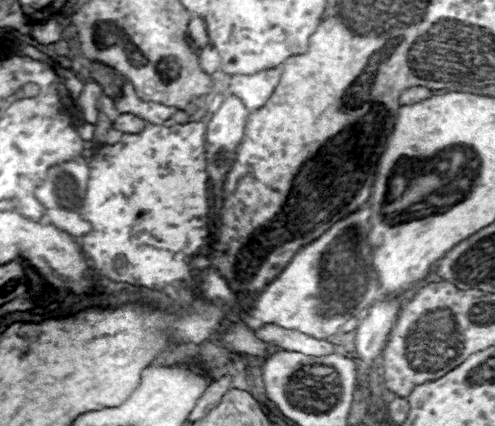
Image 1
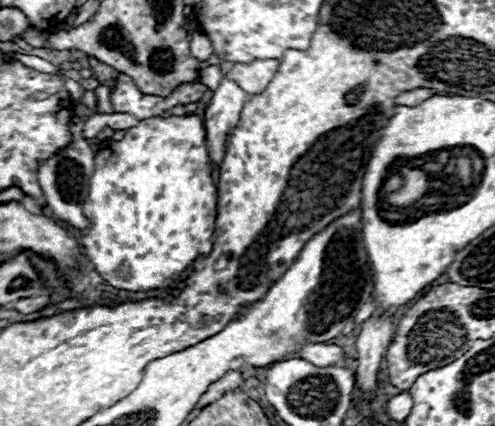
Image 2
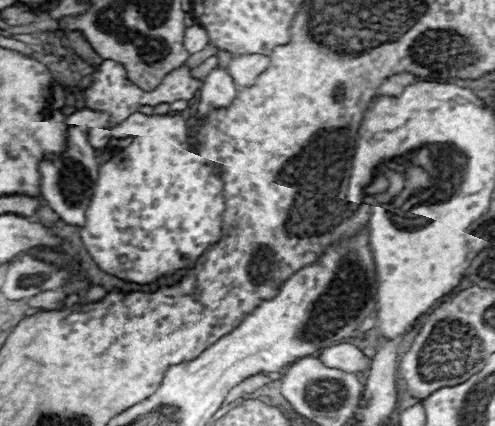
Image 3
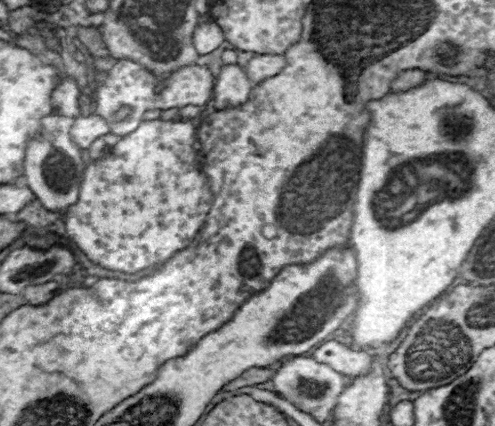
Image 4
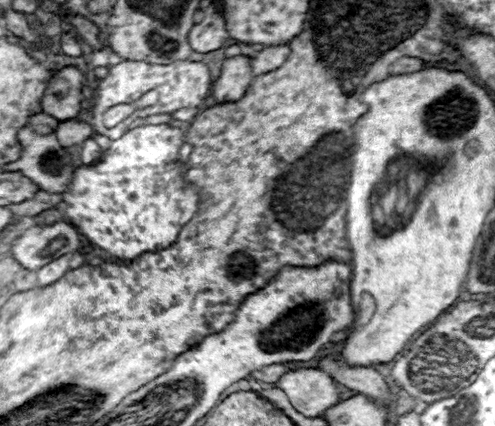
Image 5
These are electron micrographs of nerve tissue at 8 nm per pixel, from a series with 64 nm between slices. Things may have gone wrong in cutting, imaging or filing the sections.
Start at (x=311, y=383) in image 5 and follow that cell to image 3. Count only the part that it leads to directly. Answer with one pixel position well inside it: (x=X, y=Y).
(x=327, y=396)

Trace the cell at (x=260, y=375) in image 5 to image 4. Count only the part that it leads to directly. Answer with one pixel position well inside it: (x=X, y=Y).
(x=256, y=376)

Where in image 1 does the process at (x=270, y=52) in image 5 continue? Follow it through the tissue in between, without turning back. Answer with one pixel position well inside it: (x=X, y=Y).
(x=255, y=89)

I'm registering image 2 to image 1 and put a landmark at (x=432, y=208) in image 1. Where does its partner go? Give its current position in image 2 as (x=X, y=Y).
(x=433, y=206)

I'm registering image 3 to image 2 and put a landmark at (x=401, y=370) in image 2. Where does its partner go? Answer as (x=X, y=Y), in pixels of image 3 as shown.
(x=413, y=381)

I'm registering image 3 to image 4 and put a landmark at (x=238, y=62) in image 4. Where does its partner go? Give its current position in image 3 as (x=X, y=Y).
(x=226, y=58)

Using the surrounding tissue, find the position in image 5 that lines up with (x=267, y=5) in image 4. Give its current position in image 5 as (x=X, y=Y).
(x=271, y=3)

